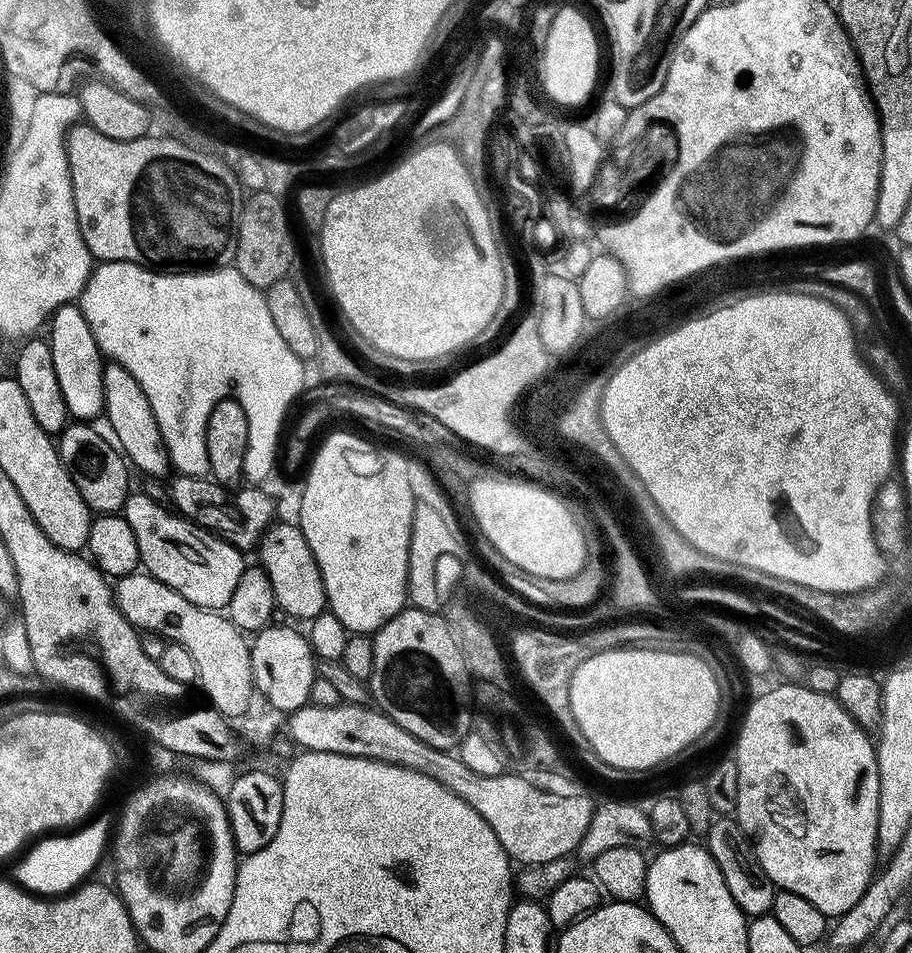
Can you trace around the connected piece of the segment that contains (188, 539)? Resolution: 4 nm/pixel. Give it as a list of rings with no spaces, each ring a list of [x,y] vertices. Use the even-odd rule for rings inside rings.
[[[136,491],[129,494],[124,503],[122,515],[130,522],[130,530],[134,530],[143,571],[182,594],[186,602],[194,602],[194,606],[227,609],[230,597],[238,587],[238,578],[242,578],[246,567],[245,553],[221,536],[215,536],[165,508],[154,497]]]

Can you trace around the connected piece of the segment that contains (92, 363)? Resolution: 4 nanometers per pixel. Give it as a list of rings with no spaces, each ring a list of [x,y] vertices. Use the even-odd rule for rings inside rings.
[[[73,302],[61,304],[50,317],[50,327],[52,329],[46,333],[46,339],[50,350],[54,354],[54,374],[58,374],[58,386],[62,386],[62,398],[66,398],[69,417],[80,422],[95,421],[95,416],[99,417],[104,410],[104,387],[102,378],[104,377],[105,361],[102,353],[86,318],[82,314],[79,303]]]

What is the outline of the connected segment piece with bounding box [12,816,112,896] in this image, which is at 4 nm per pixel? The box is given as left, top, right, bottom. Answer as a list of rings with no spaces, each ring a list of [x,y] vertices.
[[[106,816],[98,817],[88,826],[83,825],[75,829],[72,834],[66,832],[63,834],[52,834],[43,837],[40,842],[35,841],[30,847],[30,852],[19,862],[14,870],[13,881],[25,891],[30,891],[39,896],[61,896],[73,891],[78,885],[82,884],[87,876],[99,862],[103,852],[105,855],[112,830],[112,820]]]

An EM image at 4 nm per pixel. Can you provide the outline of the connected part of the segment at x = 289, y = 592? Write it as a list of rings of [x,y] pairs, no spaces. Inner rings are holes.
[[[273,523],[272,527],[260,538],[259,552],[258,564],[266,570],[270,578],[270,586],[274,586],[276,607],[284,610],[293,621],[311,622],[314,617],[328,608],[328,599],[322,582],[322,574],[318,570],[318,562],[310,550],[310,542],[306,542],[304,531],[299,523]]]

